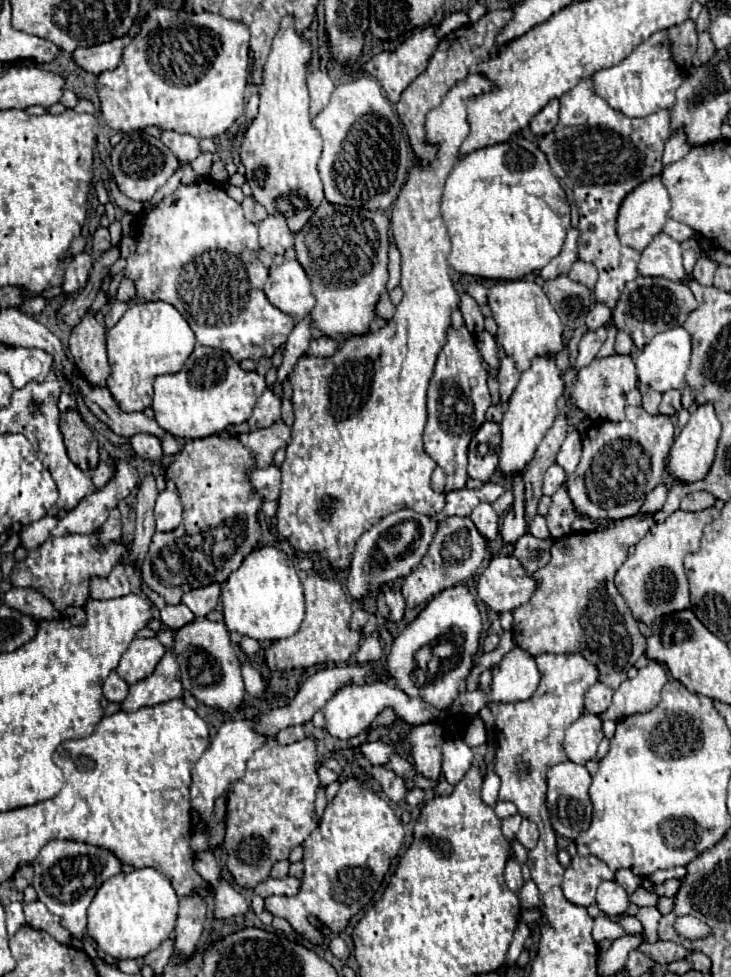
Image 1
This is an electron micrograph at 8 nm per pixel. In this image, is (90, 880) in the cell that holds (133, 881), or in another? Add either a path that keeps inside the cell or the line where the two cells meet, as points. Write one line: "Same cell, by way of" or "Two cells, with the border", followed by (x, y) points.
Two cells, with the border (86, 934), (88, 906), (90, 906), (91, 901), (94, 899), (98, 888), (108, 878), (119, 874), (121, 871)

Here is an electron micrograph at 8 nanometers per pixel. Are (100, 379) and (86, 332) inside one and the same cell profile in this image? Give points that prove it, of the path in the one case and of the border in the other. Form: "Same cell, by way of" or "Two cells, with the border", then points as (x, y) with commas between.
Same cell, by way of (93, 367), (93, 355)

